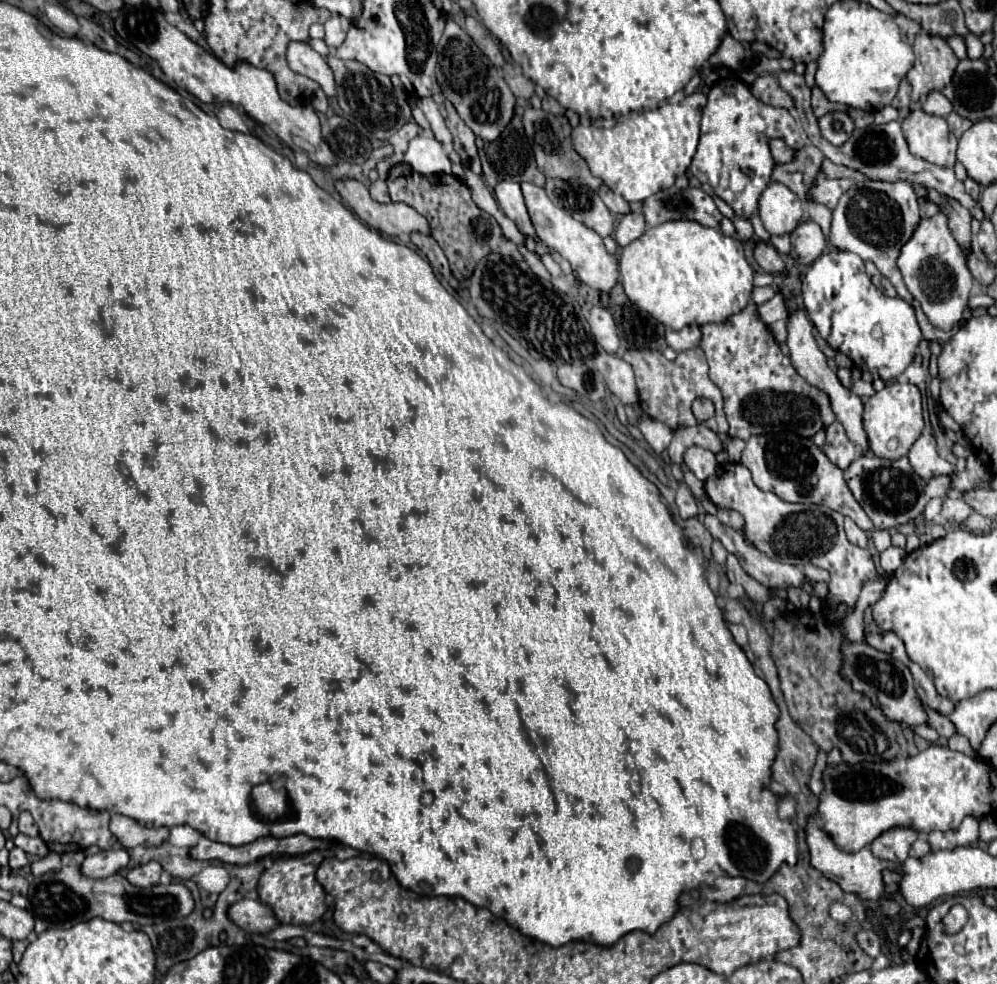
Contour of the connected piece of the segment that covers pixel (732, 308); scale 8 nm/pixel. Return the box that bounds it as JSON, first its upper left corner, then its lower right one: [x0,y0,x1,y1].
[620,221,754,331]

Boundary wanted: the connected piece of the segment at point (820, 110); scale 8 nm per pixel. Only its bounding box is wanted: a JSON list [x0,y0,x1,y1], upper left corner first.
[812,87,844,117]

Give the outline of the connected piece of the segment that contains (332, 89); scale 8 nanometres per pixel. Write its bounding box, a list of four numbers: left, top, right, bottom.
[288,41,336,97]

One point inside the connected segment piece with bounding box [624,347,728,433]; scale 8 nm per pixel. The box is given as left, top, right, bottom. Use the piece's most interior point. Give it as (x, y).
(667, 389)

